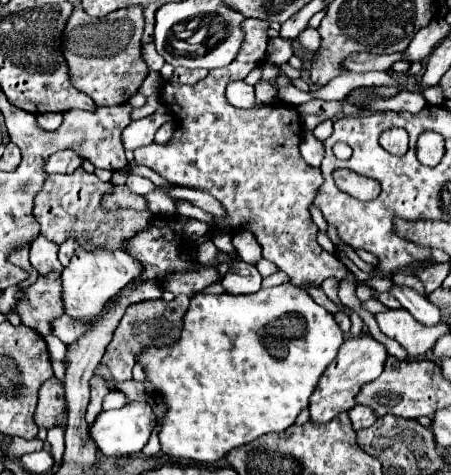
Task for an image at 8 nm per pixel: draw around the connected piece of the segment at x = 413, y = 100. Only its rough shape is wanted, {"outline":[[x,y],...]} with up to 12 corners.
{"outline":[[403,90],[371,112],[419,112],[427,102],[421,94]]}

